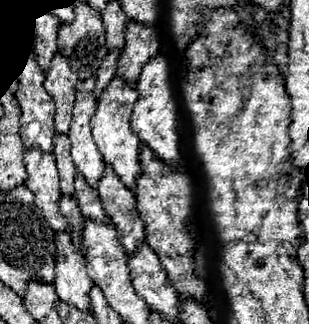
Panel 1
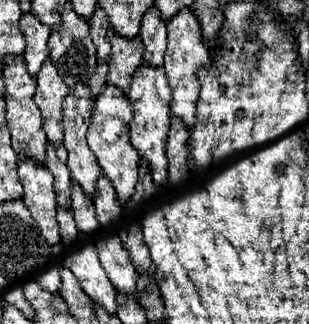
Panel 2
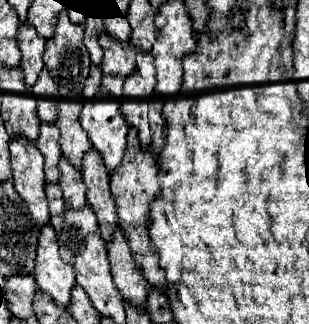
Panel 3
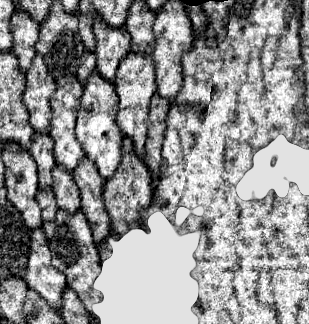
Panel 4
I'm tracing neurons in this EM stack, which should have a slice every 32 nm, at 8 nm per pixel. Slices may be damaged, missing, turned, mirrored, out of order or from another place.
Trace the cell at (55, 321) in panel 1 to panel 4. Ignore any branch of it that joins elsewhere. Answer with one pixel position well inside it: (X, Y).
(11, 294)

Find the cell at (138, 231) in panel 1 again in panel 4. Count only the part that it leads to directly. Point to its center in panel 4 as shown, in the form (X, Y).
(90, 185)

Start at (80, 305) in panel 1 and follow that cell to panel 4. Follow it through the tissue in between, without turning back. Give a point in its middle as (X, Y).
(47, 282)

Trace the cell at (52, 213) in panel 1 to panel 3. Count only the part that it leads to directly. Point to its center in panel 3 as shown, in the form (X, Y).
(29, 166)

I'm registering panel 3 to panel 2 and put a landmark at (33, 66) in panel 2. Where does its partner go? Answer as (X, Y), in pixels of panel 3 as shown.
(29, 79)

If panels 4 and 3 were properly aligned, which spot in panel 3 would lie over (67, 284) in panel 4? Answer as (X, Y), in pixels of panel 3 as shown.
(73, 278)

